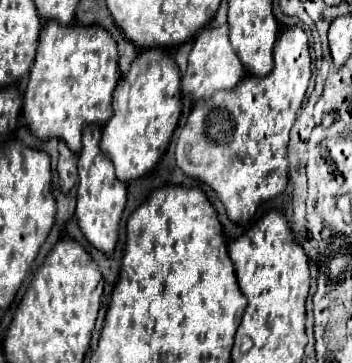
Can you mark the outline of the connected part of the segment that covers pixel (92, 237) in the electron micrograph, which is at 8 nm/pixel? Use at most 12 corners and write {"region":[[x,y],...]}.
{"region":[[100,125],[82,133],[76,219],[110,257],[126,185],[100,153]]}

